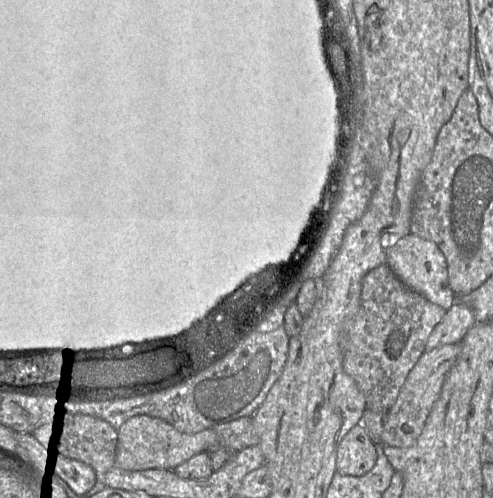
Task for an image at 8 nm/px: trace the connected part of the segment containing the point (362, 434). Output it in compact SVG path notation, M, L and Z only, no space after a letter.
M362 424L343 438L337 451L336 471L343 475L363 476L373 469L378 458L376 445Z

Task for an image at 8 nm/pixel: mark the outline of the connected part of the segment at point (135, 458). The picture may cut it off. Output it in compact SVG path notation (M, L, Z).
M146 415L132 417L116 431L115 466L124 470L173 470L196 454L218 448L218 436L211 428L196 434L184 434L159 418Z

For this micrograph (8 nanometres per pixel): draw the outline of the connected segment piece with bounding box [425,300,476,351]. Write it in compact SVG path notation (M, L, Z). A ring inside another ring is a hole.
M457 300L431 332L425 351L447 344L460 343L475 323L471 308Z

